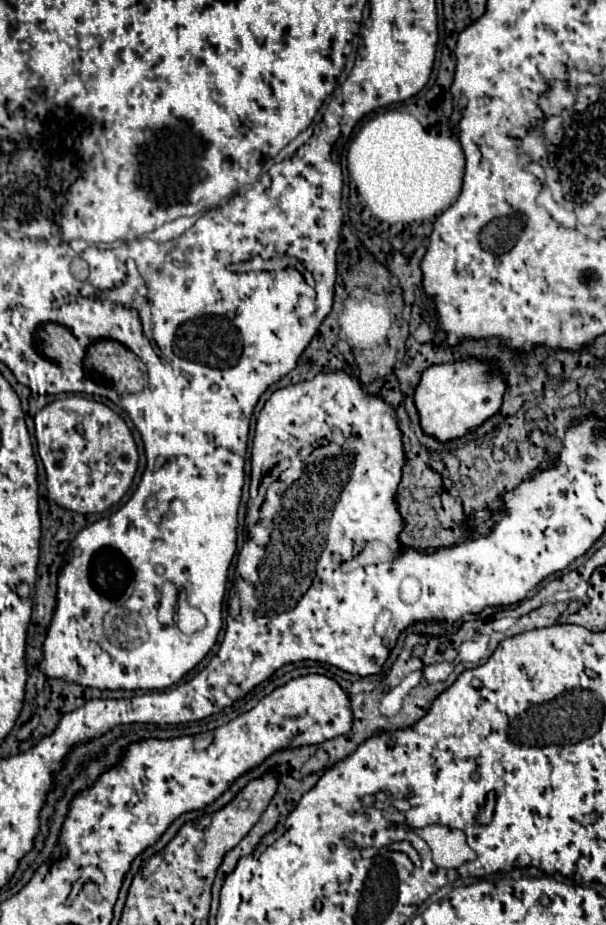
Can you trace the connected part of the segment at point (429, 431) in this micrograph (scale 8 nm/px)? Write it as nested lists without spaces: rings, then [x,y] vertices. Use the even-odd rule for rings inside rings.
[[[459,361],[451,365],[431,365],[423,371],[419,387],[415,389],[415,407],[423,423],[423,433],[435,437],[441,443],[461,439],[489,417],[493,417],[501,407],[501,397],[505,393],[505,383],[501,377],[487,375],[489,365],[477,361]]]

